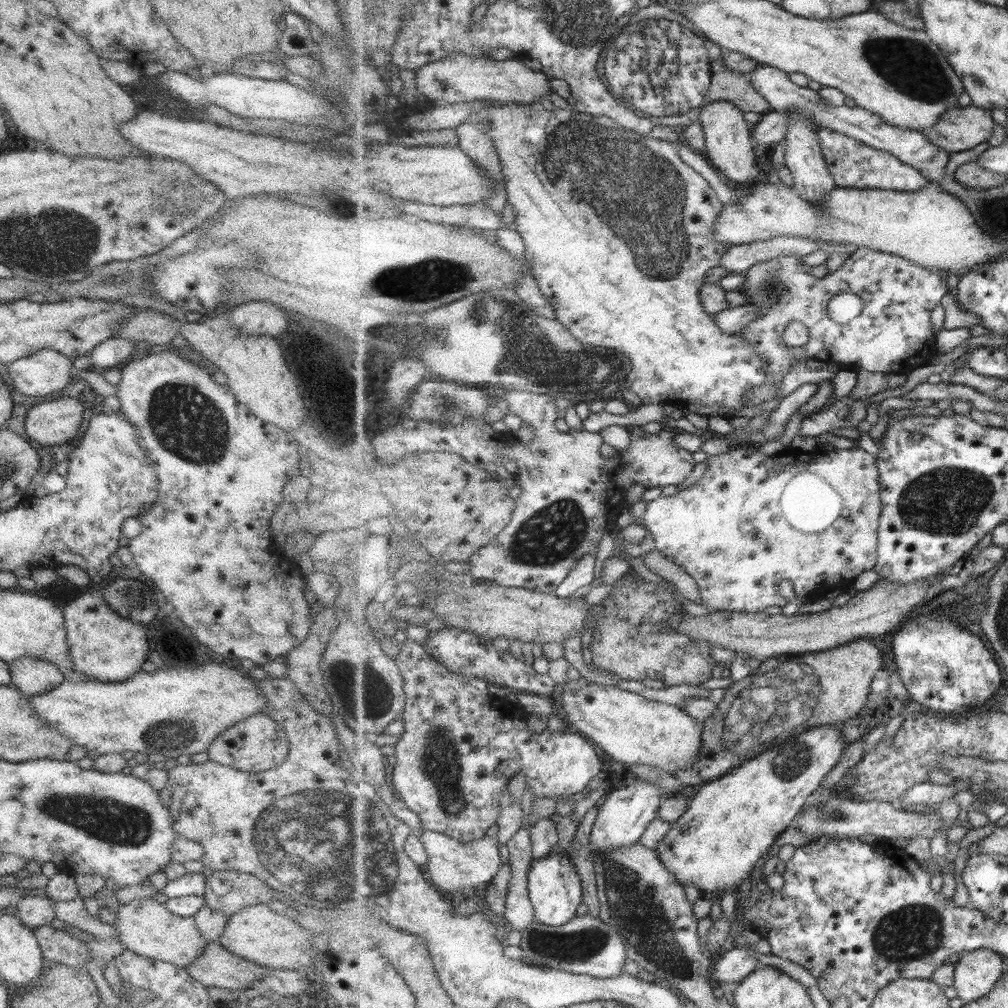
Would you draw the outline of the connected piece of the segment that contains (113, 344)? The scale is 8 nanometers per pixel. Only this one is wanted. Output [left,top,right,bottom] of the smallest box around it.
[88,337,135,371]

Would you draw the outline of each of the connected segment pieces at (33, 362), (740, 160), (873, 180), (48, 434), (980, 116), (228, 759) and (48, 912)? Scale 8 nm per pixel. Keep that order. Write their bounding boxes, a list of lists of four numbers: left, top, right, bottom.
[[3,348,74,396],[699,101,759,188],[818,127,929,192],[23,398,83,448],[923,104,995,154],[206,712,288,773],[14,896,55,929]]

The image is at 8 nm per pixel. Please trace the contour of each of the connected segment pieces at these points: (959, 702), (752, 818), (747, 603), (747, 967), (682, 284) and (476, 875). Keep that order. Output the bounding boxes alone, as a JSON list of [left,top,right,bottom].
[[891,610,1003,714],[656,724,846,899],[643,447,882,612],[712,947,763,986],[479,101,768,410],[421,830,501,897]]

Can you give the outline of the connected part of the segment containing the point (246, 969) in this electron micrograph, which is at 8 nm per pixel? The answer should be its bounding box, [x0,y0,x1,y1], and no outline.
[185,941,270,990]

